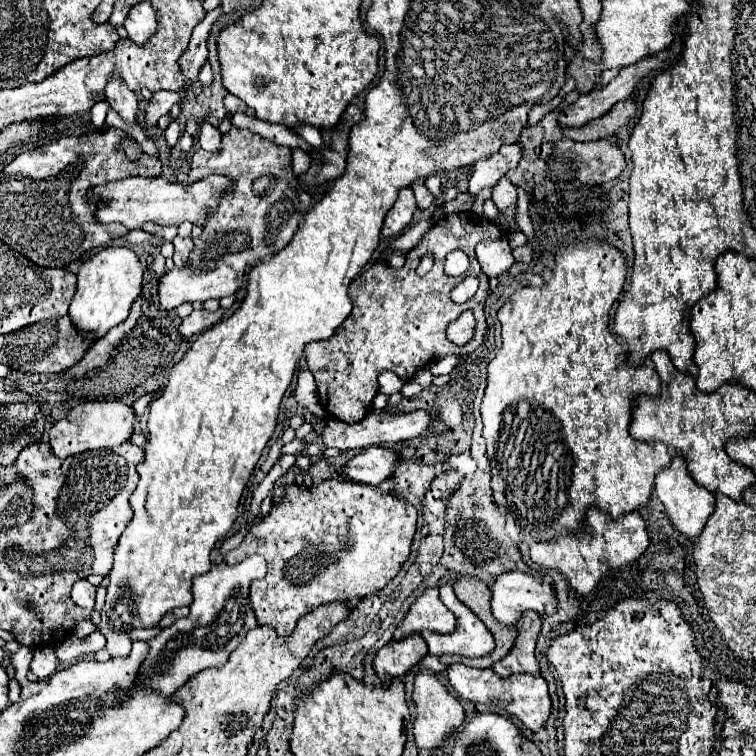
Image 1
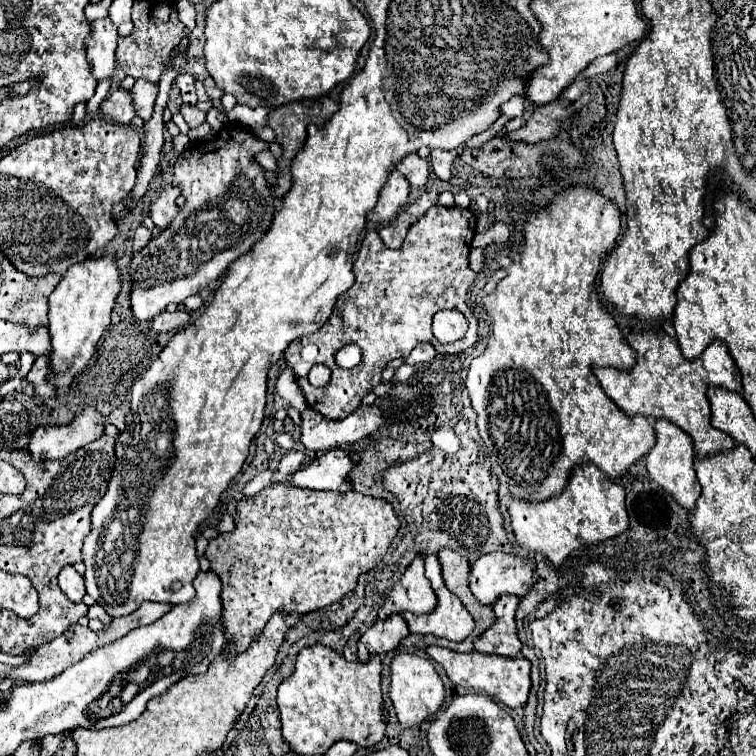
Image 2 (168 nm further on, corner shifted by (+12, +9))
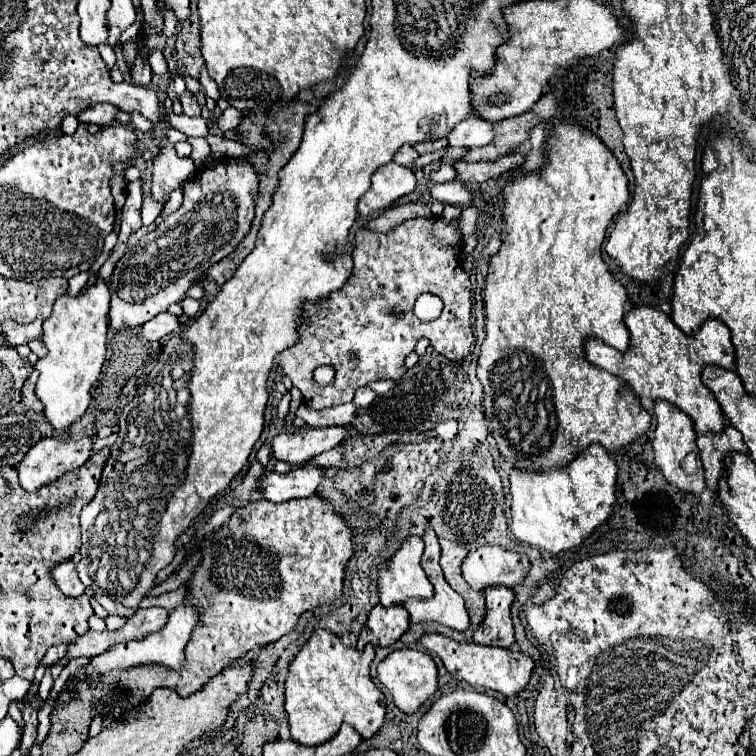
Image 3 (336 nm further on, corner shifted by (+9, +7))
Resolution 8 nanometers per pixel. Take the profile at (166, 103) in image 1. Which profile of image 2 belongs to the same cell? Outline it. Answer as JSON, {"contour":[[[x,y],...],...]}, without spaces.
{"contour":[[[124,87],[112,91],[100,105],[102,113],[122,125],[130,125],[132,119],[136,117],[136,111],[134,111],[134,105],[132,105],[132,93]]]}

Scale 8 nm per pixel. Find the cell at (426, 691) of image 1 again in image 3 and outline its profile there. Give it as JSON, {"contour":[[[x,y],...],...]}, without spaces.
{"contour":[[[393,649],[379,665],[377,665],[379,681],[391,691],[395,705],[403,713],[415,713],[427,699],[431,699],[437,691],[437,667],[435,661],[415,649]]]}

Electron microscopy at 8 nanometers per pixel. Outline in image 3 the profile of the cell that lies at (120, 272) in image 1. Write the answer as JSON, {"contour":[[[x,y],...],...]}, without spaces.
{"contour":[[[97,279],[95,285],[85,291],[85,295],[61,295],[55,301],[53,313],[47,317],[47,321],[43,321],[43,343],[49,353],[43,359],[37,359],[33,365],[33,369],[39,371],[35,395],[43,403],[43,415],[59,433],[69,431],[69,427],[85,415],[91,403],[91,389],[97,383],[105,363],[109,301],[111,293],[107,283]]]}

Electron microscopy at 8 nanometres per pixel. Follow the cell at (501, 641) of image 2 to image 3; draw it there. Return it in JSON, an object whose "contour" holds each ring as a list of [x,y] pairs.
{"contour":[[[487,587],[485,593],[485,619],[473,633],[475,643],[509,649],[515,643],[513,623],[511,623],[511,603],[515,599],[513,591],[507,587]]]}

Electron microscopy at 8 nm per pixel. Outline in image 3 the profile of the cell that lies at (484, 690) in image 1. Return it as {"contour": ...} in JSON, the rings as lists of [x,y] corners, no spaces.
{"contour":[[[425,633],[421,637],[421,643],[427,651],[435,653],[443,661],[443,665],[453,677],[473,687],[499,691],[507,697],[517,695],[529,683],[529,677],[533,671],[533,659],[521,651],[487,647],[487,645],[477,645],[477,643],[455,643],[453,639],[447,639],[445,635],[439,635],[439,633]]]}

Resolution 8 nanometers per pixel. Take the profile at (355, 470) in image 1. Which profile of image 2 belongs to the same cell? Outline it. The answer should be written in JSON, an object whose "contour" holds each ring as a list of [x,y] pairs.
{"contour":[[[334,449],[324,453],[322,457],[314,459],[308,467],[302,467],[296,471],[290,479],[290,485],[302,487],[302,489],[324,489],[324,491],[336,491],[346,481],[354,467],[352,451],[348,449]]]}

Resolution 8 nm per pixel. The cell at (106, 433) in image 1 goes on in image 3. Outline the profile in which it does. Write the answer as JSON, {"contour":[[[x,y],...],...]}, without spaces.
{"contour":[[[83,437],[79,441],[41,439],[17,465],[19,485],[25,491],[37,491],[39,487],[59,479],[63,473],[75,471],[91,455],[91,445],[93,437]]]}

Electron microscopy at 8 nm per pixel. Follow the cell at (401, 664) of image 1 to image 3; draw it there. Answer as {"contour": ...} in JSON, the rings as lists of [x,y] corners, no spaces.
{"contour":[[[375,605],[365,621],[365,627],[369,629],[377,647],[389,647],[407,631],[409,615],[403,605]]]}

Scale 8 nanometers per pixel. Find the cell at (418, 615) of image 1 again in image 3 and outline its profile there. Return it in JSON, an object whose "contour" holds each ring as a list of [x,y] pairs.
{"contour":[[[409,535],[403,539],[395,555],[379,565],[377,593],[383,607],[401,605],[405,599],[429,599],[433,597],[433,587],[421,567],[423,539]]]}

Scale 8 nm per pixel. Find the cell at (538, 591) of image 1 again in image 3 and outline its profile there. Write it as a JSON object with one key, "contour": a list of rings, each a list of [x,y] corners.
{"contour":[[[483,545],[471,551],[461,563],[463,579],[477,591],[483,591],[489,585],[513,587],[525,579],[529,567],[527,555],[497,545]]]}

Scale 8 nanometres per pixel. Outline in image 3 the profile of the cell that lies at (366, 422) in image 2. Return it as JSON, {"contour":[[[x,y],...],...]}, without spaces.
{"contour":[[[321,427],[321,429],[295,429],[291,433],[279,433],[273,443],[271,451],[277,461],[285,461],[289,465],[301,465],[313,459],[319,453],[325,453],[337,447],[345,439],[345,427]]]}

